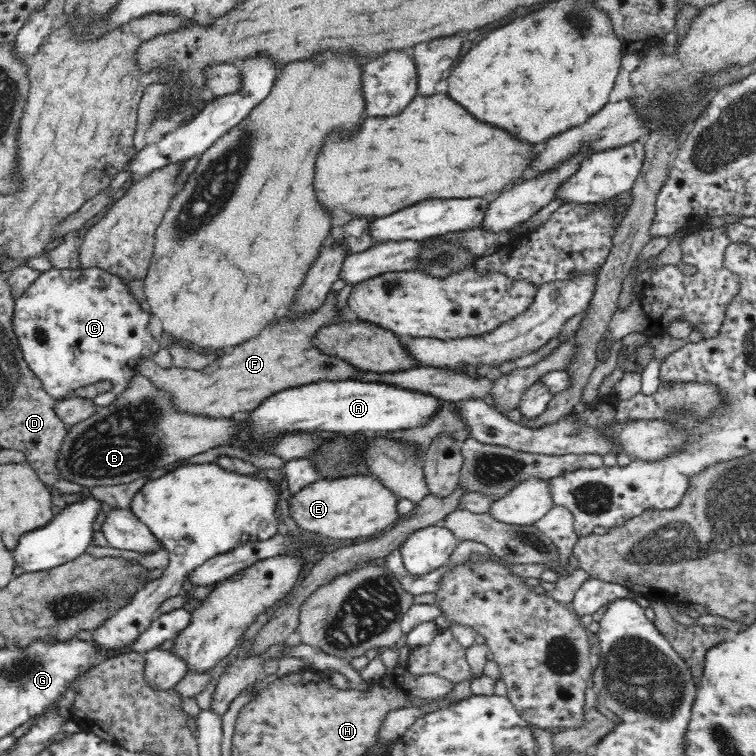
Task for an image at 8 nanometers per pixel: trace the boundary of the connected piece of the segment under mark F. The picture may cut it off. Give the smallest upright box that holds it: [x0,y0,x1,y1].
[136,296,360,418]

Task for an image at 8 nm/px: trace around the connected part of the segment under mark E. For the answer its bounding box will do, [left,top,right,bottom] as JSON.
[288,475,398,540]

